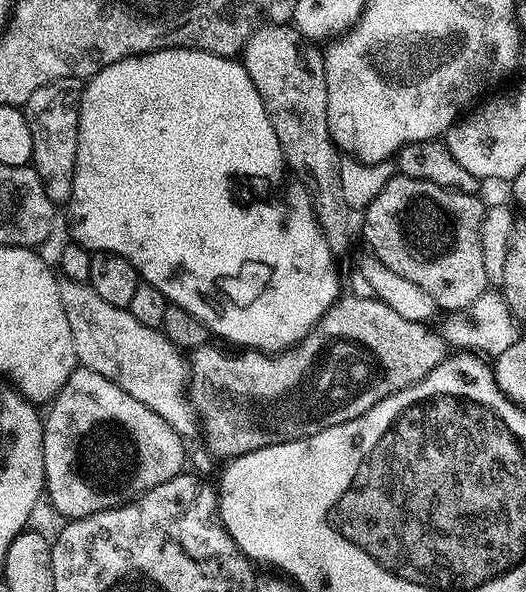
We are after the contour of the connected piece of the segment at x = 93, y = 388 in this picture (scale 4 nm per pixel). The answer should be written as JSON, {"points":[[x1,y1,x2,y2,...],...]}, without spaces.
{"points":[[76,366,46,408,43,419,43,474,45,495,64,516,64,520,83,519,110,507,119,507,143,492,177,477,183,470,184,436,177,434,149,405,129,397,113,381,93,373,93,369]]}

